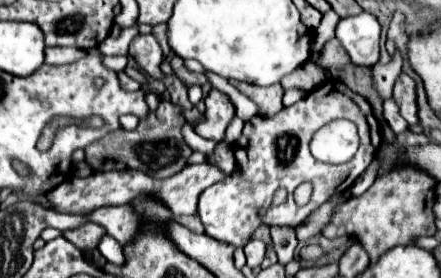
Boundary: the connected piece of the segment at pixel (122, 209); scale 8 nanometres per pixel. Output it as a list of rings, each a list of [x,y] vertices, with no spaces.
[[[105,206],[101,210],[95,210],[91,216],[91,222],[101,224],[109,236],[113,236],[123,246],[129,244],[139,228],[137,214],[133,214],[131,206]]]

